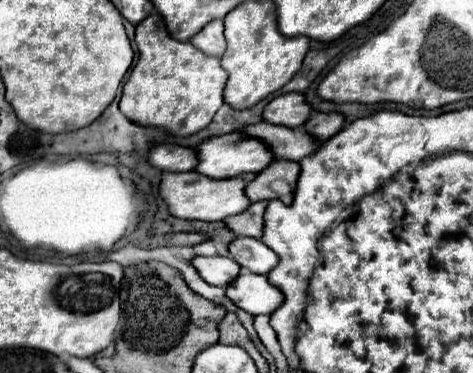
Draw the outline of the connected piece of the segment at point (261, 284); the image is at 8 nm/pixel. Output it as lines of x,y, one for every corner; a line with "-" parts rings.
240,273
232,283
226,285
226,295
234,305
248,311
250,315
268,315
282,305
284,295
268,283
266,275

